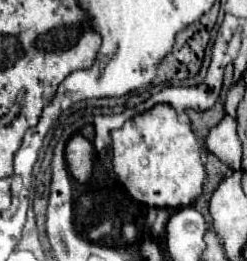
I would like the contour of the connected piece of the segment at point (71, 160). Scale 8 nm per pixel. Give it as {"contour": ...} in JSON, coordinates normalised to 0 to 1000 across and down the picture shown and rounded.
{"contour":[[[324,510],[300,517],[267,556],[267,632],[283,670],[316,701],[356,701],[372,686],[381,648],[381,563]]]}

